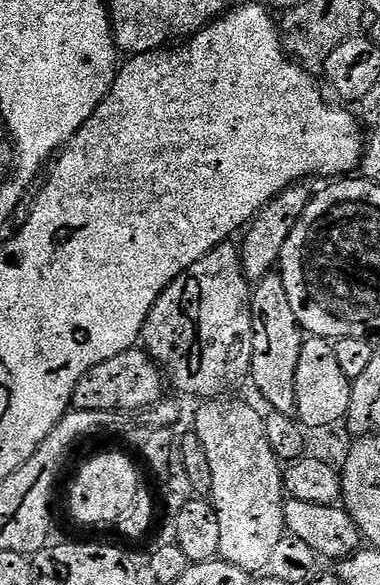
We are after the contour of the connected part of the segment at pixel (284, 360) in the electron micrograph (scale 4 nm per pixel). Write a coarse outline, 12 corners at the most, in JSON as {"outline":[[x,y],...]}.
{"outline":[[278,275],[252,291],[250,381],[296,415],[304,332]]}

